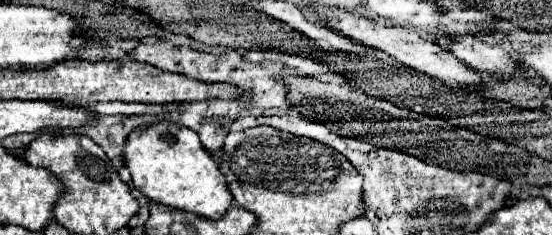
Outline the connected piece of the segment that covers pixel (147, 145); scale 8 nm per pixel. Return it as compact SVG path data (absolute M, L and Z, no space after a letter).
M157 121L137 127L125 141L123 159L125 167L131 171L133 185L149 201L191 211L207 219L219 219L233 205L233 195L217 163L203 149L197 133L179 123Z

